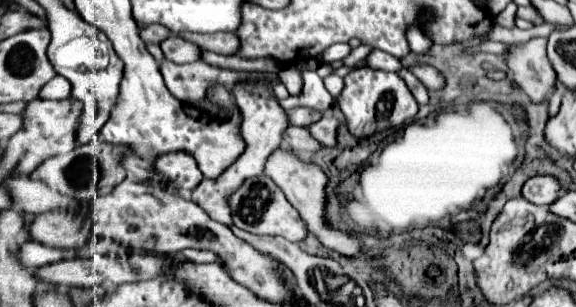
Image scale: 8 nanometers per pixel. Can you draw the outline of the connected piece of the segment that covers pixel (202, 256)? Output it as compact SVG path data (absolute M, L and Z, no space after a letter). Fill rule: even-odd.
M185 249L182 251L182 255L194 263L212 263L216 261L216 255L212 255L212 251L208 253L206 250L198 249Z

